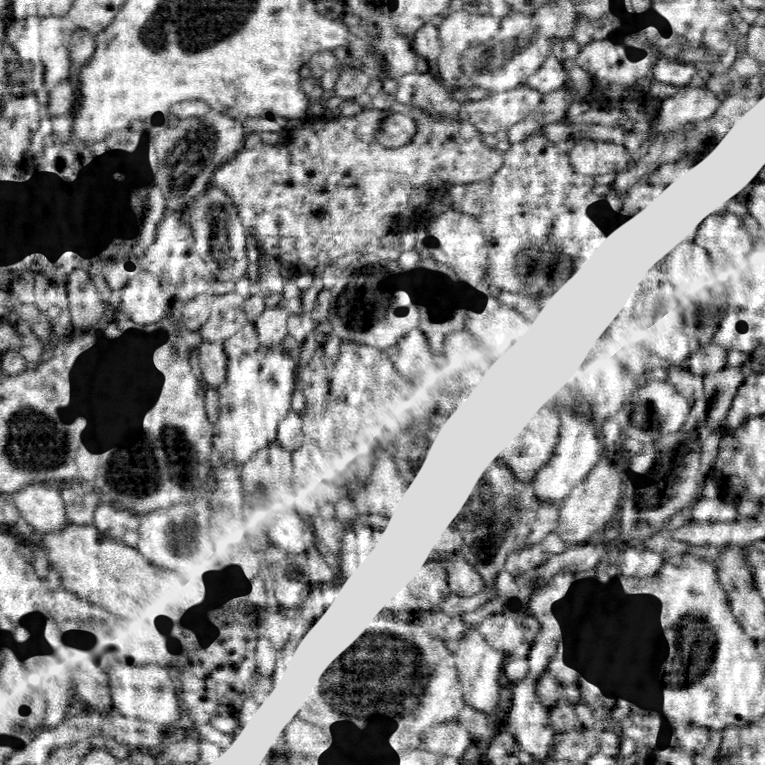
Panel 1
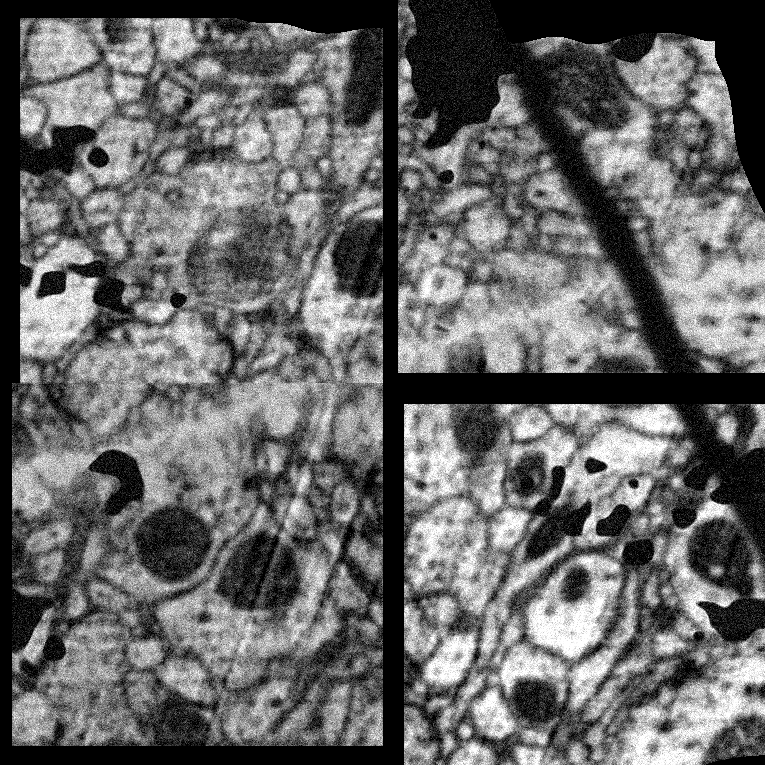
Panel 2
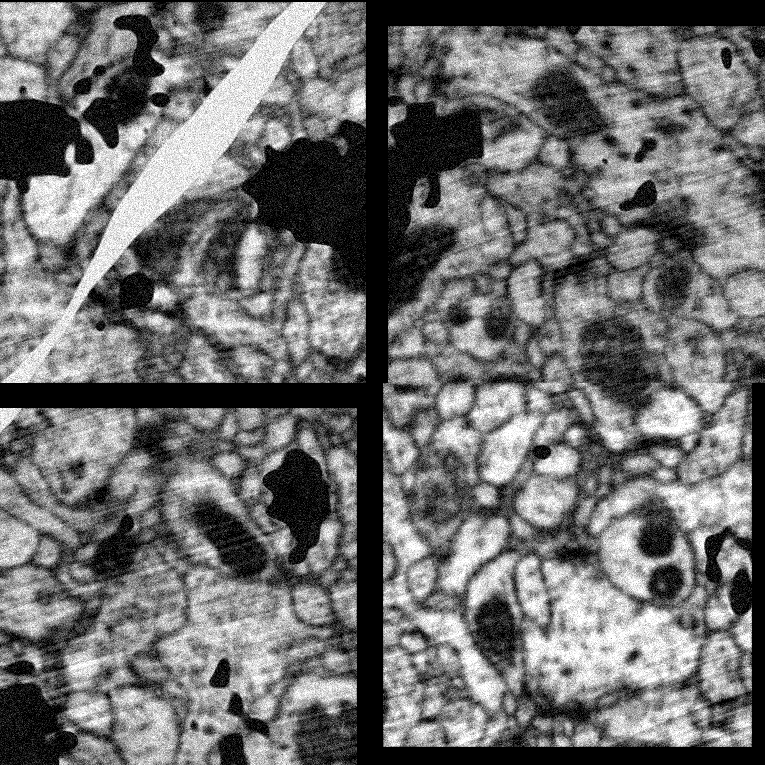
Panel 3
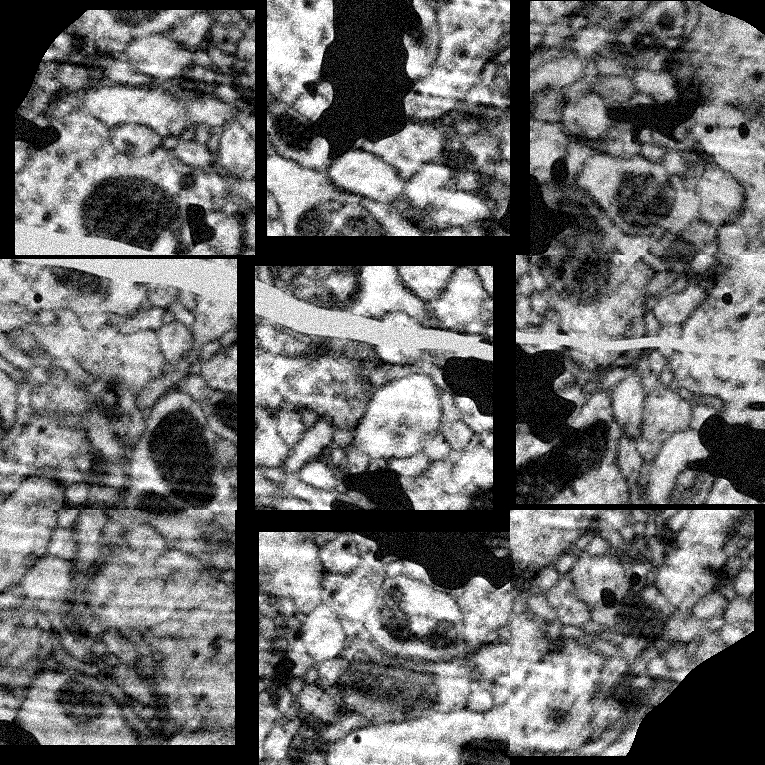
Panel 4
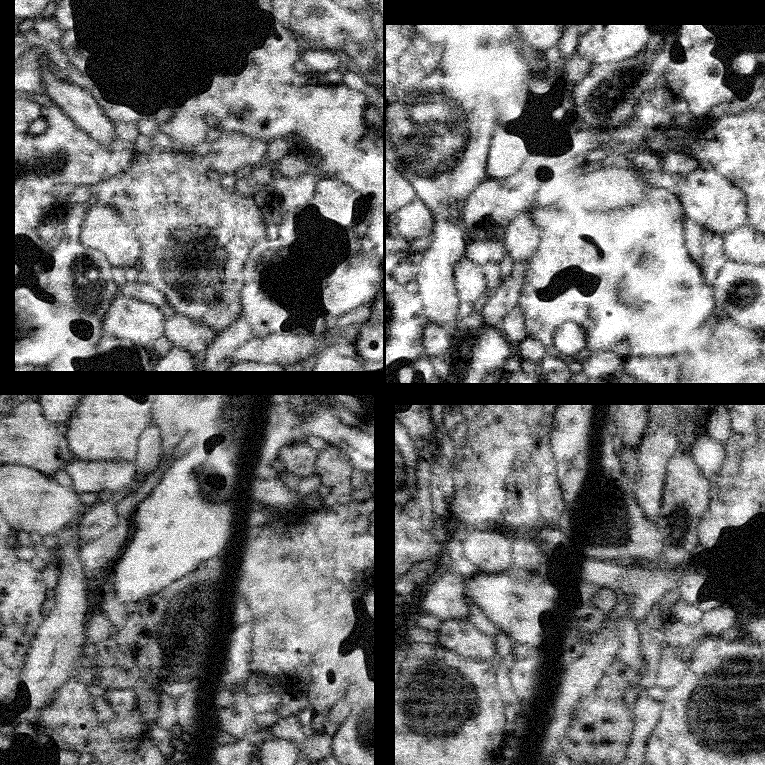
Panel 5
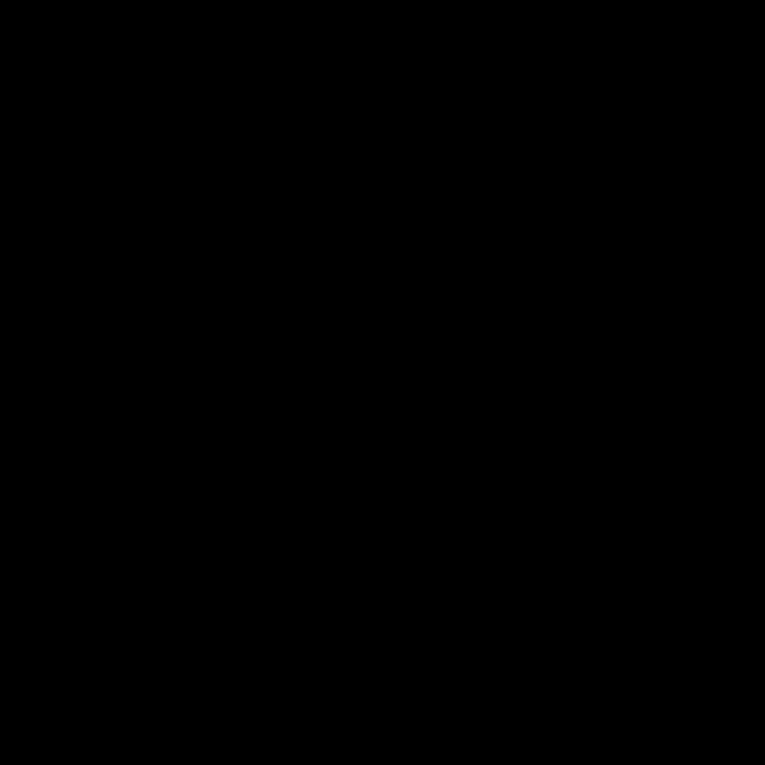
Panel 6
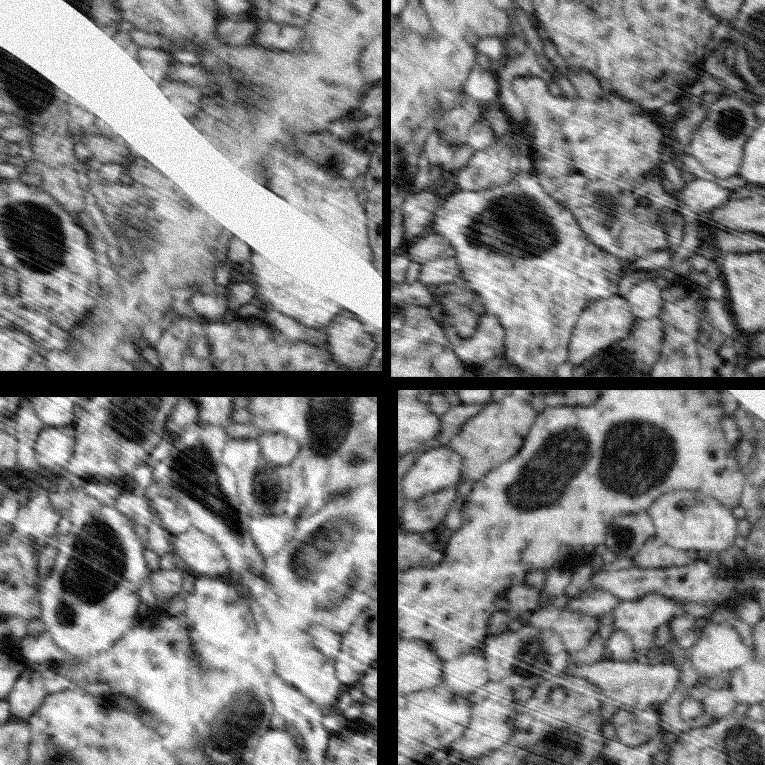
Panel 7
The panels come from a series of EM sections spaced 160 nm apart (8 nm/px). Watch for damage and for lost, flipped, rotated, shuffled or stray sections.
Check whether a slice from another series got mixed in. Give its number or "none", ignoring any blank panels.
none

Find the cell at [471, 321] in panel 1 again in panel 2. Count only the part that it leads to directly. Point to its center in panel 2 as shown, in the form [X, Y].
[424, 450]

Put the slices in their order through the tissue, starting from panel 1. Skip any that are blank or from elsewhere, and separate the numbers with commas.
1, 5, 4, 3, 7, 2

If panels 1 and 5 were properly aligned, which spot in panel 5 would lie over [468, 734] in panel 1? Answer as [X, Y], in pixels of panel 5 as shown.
[431, 369]

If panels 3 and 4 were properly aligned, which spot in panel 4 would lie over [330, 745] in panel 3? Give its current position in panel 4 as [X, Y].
[116, 217]

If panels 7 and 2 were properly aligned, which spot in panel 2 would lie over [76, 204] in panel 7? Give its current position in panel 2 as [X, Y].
[325, 222]

